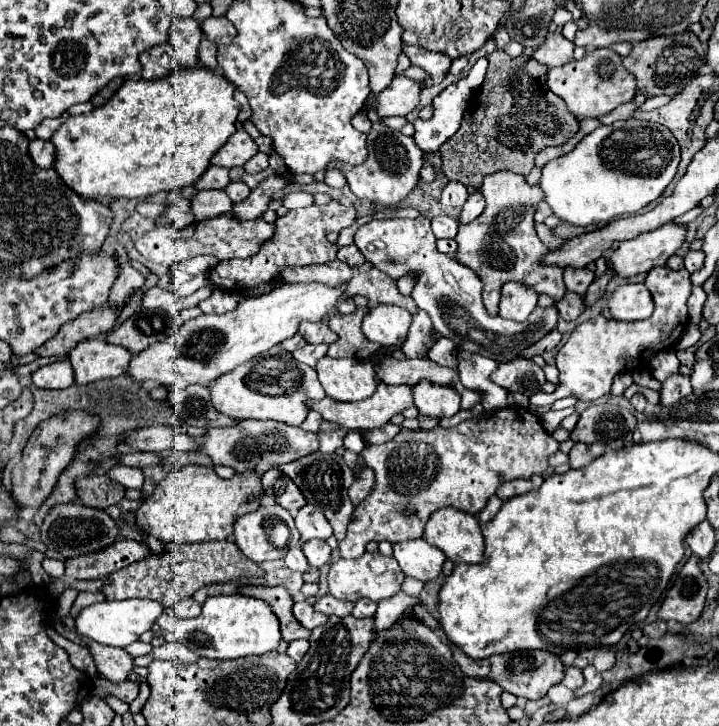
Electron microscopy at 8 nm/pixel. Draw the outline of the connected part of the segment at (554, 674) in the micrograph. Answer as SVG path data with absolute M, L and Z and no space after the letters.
M450 643L450 649L454 653L454 661L460 665L462 673L466 673L468 677L476 677L476 679L490 679L494 683L498 683L504 691L516 695L518 699L542 699L548 689L556 683L562 681L564 677L564 665L560 661L560 655L554 653L546 653L546 651L518 651L518 653L502 653L502 655L494 655L494 657L486 657L486 659L472 659L468 657L462 649L454 647Z

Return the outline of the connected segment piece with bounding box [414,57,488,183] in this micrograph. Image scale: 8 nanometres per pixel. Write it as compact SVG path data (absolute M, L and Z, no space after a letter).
M480 57L474 67L470 69L470 73L466 77L462 77L460 81L448 85L434 101L432 101L432 107L434 107L434 117L428 119L428 121L422 121L422 119L416 119L414 121L414 127L416 127L416 133L414 133L414 141L416 145L422 149L424 153L424 167L420 169L420 183L432 183L436 179L436 171L434 171L434 161L430 159L432 153L438 153L438 149L460 129L460 121L462 121L462 115L466 113L468 105L470 105L470 99L474 95L474 91L482 85L484 81L484 75L486 75L486 67L488 67L488 61L486 57Z

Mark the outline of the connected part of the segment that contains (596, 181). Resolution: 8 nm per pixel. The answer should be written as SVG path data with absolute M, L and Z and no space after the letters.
M626 119L600 125L586 135L568 155L542 167L540 187L554 215L572 225L608 223L620 215L634 215L658 199L676 175L680 145L664 125Z

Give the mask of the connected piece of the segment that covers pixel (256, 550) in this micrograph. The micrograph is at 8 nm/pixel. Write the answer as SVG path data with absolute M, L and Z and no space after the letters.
M260 507L252 513L246 513L242 517L236 519L234 523L234 541L238 545L238 549L254 563L262 563L262 561L274 561L274 559L284 559L286 557L286 549L290 549L290 545L298 545L300 543L300 535L298 529L294 525L292 515L280 507Z

